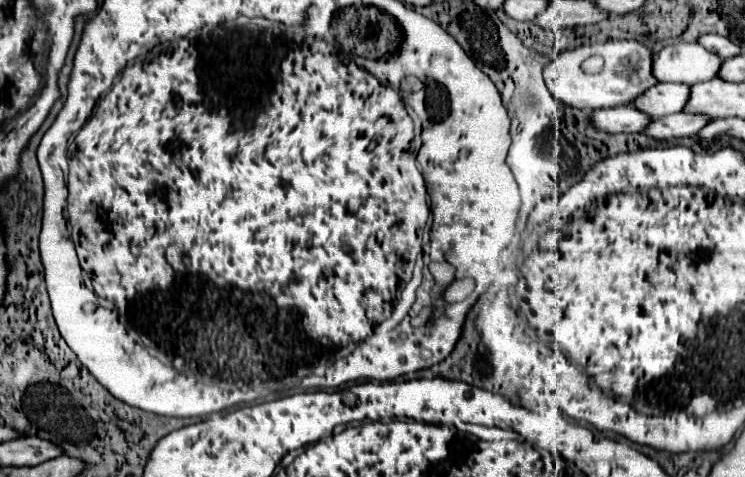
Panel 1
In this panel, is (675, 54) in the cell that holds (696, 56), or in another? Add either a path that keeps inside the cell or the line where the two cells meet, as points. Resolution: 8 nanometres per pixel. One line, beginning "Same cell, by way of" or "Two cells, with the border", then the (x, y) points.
Same cell, by way of (683, 64)

